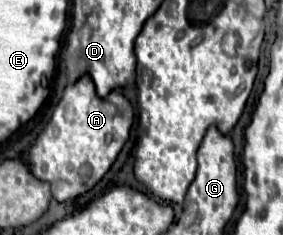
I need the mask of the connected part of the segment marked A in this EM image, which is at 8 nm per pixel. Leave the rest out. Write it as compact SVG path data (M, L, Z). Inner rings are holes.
M88 74L76 84L68 84L48 126L38 134L28 150L28 162L36 178L50 182L52 196L58 202L78 198L90 190L112 166L132 126L130 104L120 92L100 98Z

